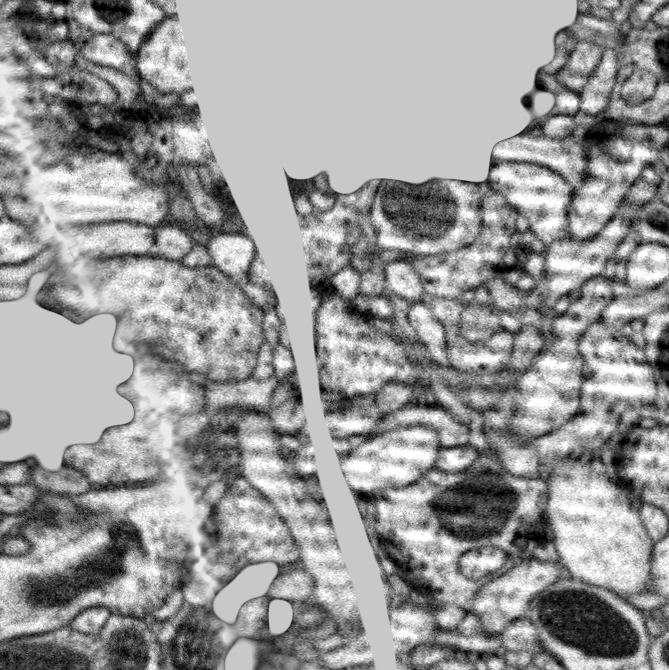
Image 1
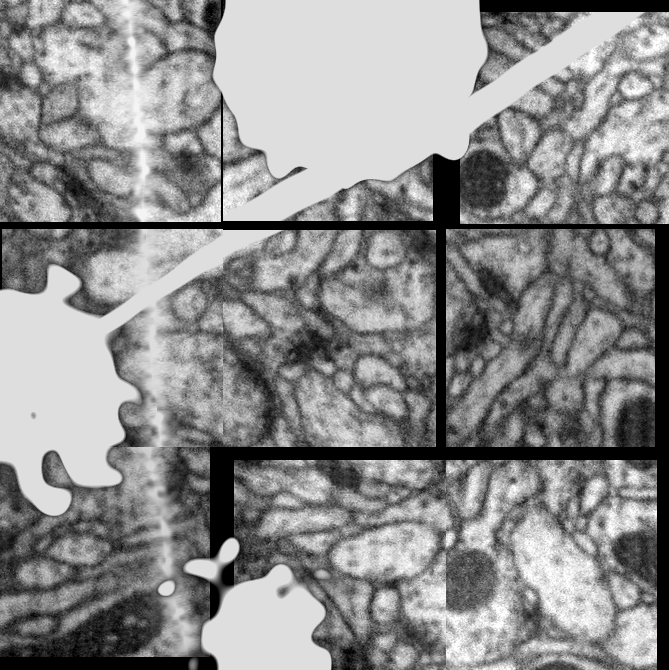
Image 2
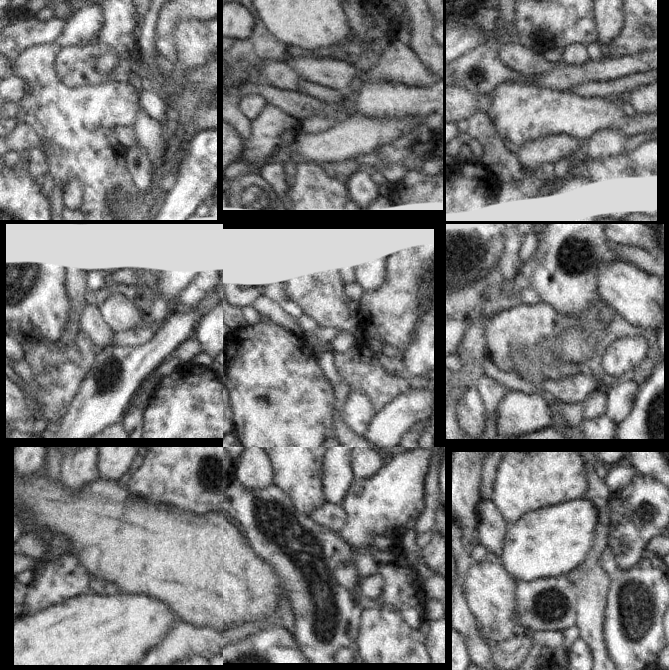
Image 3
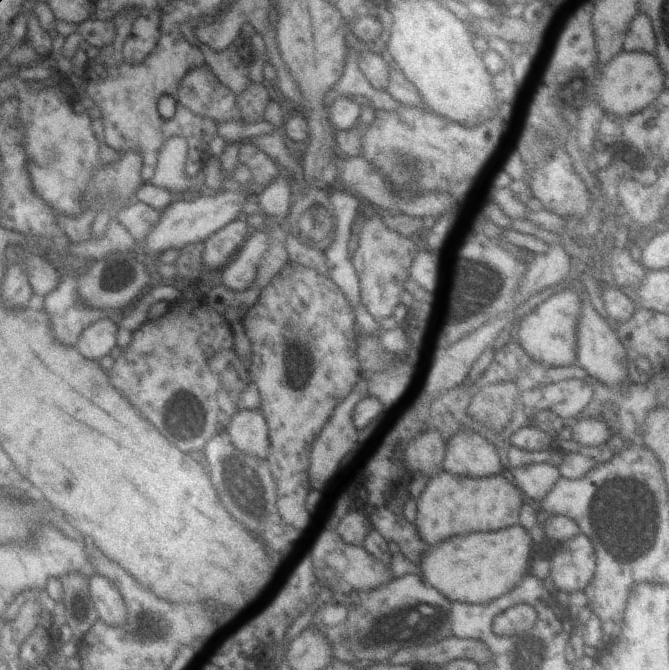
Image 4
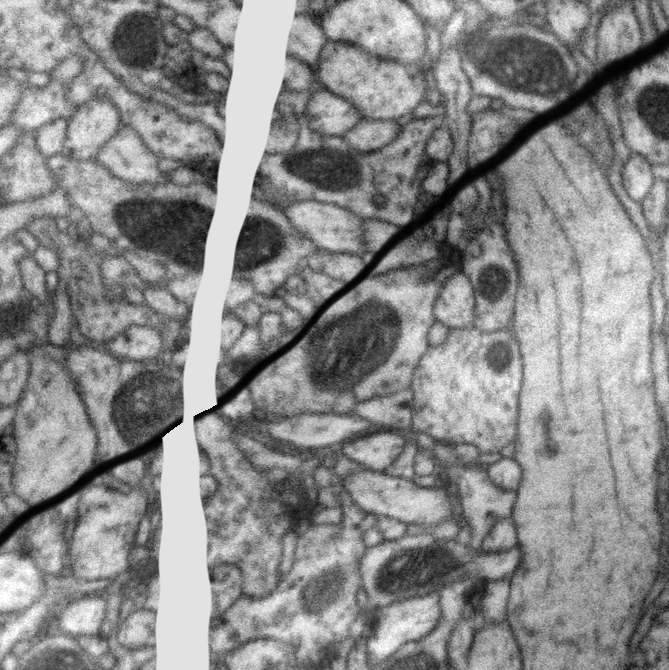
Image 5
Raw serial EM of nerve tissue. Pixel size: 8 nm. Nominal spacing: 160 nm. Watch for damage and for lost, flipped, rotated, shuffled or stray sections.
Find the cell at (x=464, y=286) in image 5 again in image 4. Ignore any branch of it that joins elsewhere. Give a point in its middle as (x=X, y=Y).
(x=249, y=432)

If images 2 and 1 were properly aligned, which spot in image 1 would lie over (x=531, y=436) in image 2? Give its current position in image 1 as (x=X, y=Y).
(x=571, y=363)

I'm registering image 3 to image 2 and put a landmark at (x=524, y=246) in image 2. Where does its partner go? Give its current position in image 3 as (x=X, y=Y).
(x=544, y=135)

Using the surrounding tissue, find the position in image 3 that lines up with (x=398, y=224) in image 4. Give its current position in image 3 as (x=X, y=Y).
(x=326, y=176)

